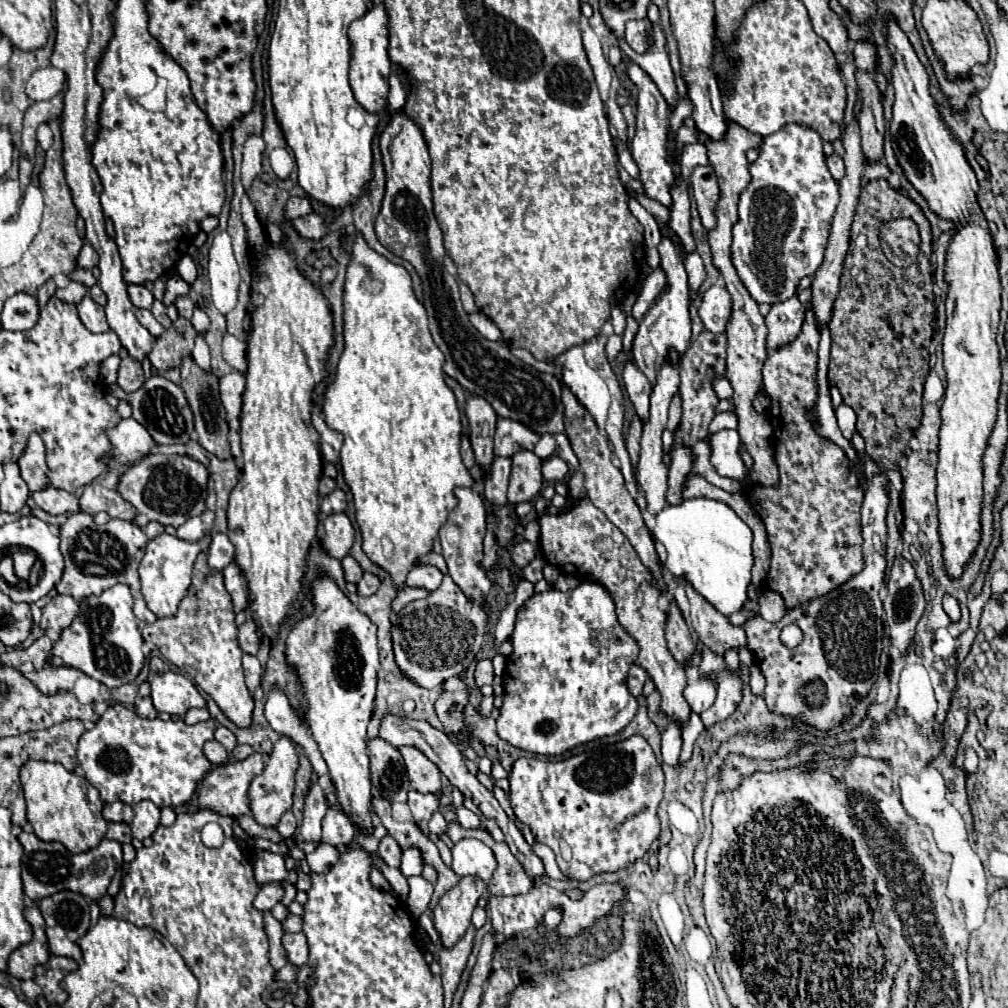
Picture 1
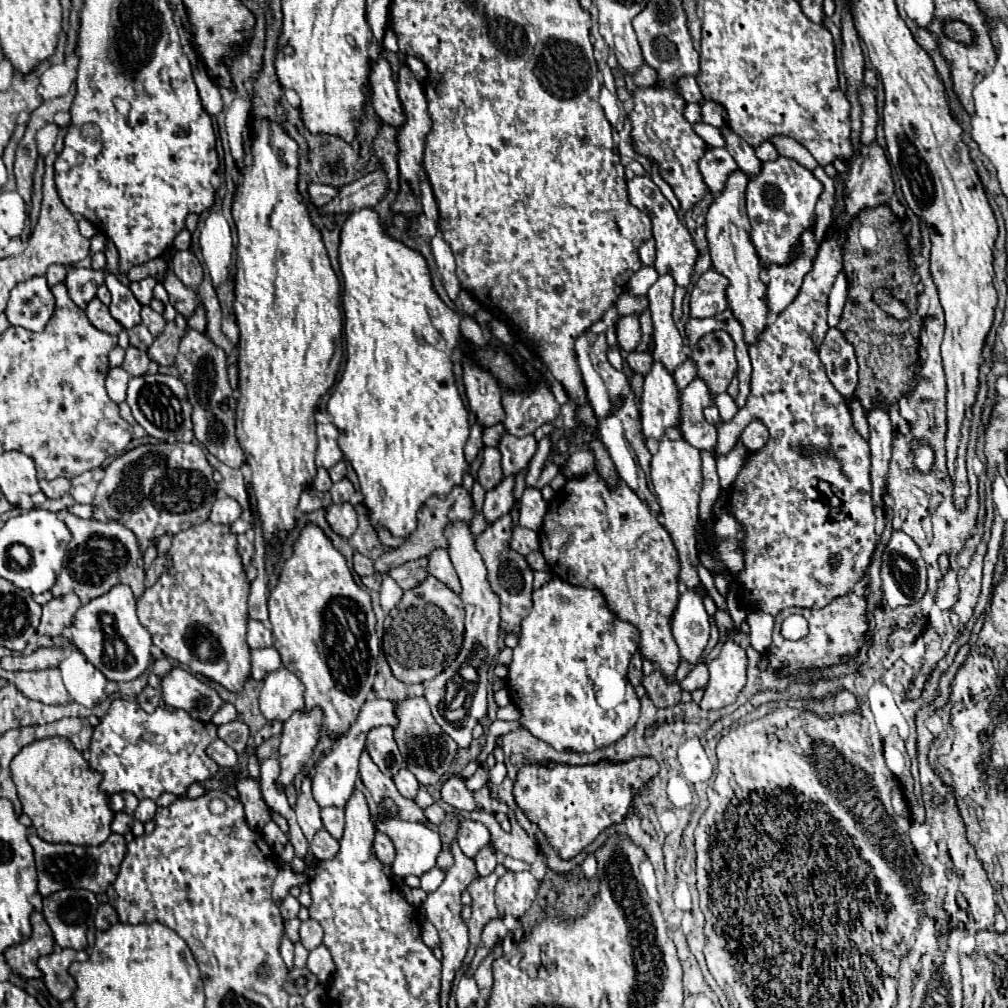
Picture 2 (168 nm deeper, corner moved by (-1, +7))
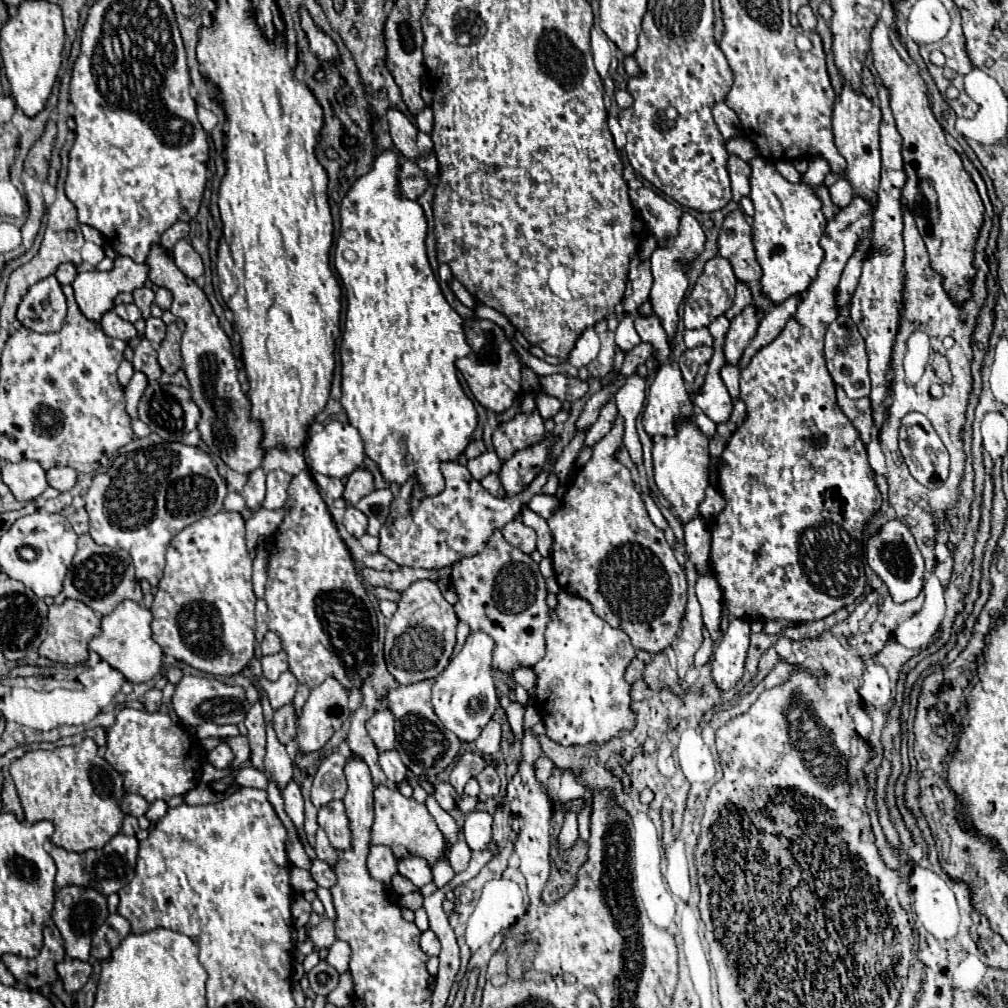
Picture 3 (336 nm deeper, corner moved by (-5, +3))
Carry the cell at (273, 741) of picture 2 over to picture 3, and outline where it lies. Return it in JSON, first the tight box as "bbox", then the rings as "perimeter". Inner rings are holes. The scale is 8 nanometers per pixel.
{"bbox":[274,703,296,745],"perimeter":[[[292,703],[274,711],[274,731],[282,745],[288,745],[296,733],[296,713]]]}

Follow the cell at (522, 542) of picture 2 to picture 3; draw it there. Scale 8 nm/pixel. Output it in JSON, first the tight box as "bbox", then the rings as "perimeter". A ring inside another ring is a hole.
{"bbox":[502,519,536,555],"perimeter":[[[514,519],[514,521],[506,523],[502,527],[502,535],[506,537],[506,541],[510,541],[510,545],[518,547],[526,555],[530,555],[536,549],[536,533],[534,533],[534,529],[526,527],[520,519]]]}

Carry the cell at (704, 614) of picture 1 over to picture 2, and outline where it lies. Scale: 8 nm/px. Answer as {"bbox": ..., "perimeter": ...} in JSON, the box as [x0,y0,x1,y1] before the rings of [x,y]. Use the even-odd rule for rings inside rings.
{"bbox":[650,437,702,589],"perimeter":[[[662,437],[658,451],[650,459],[650,479],[654,483],[654,491],[658,497],[658,503],[662,507],[664,515],[664,527],[670,533],[674,547],[678,551],[680,559],[680,579],[686,583],[686,587],[698,589],[698,551],[694,541],[694,521],[698,521],[698,495],[702,489],[702,473],[700,473],[700,451],[680,441],[670,441],[668,437]]]}

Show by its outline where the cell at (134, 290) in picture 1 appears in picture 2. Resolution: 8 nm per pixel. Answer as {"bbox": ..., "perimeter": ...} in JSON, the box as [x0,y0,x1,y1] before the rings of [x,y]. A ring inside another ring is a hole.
{"bbox":[130,277,156,305],"perimeter":[[[146,277],[144,281],[138,281],[138,283],[130,283],[130,289],[140,305],[150,305],[154,285],[156,285],[156,279],[152,279],[152,277]]]}

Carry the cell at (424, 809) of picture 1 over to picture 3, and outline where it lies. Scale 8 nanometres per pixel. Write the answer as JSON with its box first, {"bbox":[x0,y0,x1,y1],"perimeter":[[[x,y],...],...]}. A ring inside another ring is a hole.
{"bbox":[380,751,406,785],"perimeter":[[[396,751],[380,753],[380,767],[382,767],[382,771],[386,773],[386,777],[388,777],[394,785],[398,785],[400,781],[406,779],[406,767],[404,767],[404,763],[400,761],[400,757],[398,757]]]}

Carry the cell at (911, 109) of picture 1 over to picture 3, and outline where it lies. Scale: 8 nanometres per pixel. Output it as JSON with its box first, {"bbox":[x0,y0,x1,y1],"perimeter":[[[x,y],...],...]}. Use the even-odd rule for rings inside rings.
{"bbox":[872,19,984,307],"perimeter":[[[882,19],[876,21],[872,27],[872,57],[874,57],[874,67],[882,79],[882,85],[890,91],[890,107],[896,119],[896,129],[902,135],[902,157],[904,157],[904,171],[906,171],[906,183],[902,189],[904,205],[908,211],[914,215],[918,231],[926,243],[928,255],[930,255],[930,265],[932,269],[942,277],[942,287],[950,301],[956,307],[964,307],[972,299],[972,283],[976,279],[976,267],[974,267],[974,253],[976,253],[976,239],[980,235],[980,229],[984,225],[984,205],[978,195],[978,189],[968,175],[968,171],[962,165],[960,155],[948,145],[942,125],[936,119],[930,99],[928,99],[928,87],[924,79],[918,73],[918,65],[912,61],[912,57],[906,51],[906,45],[898,37],[898,33],[890,27],[884,25]]]}

